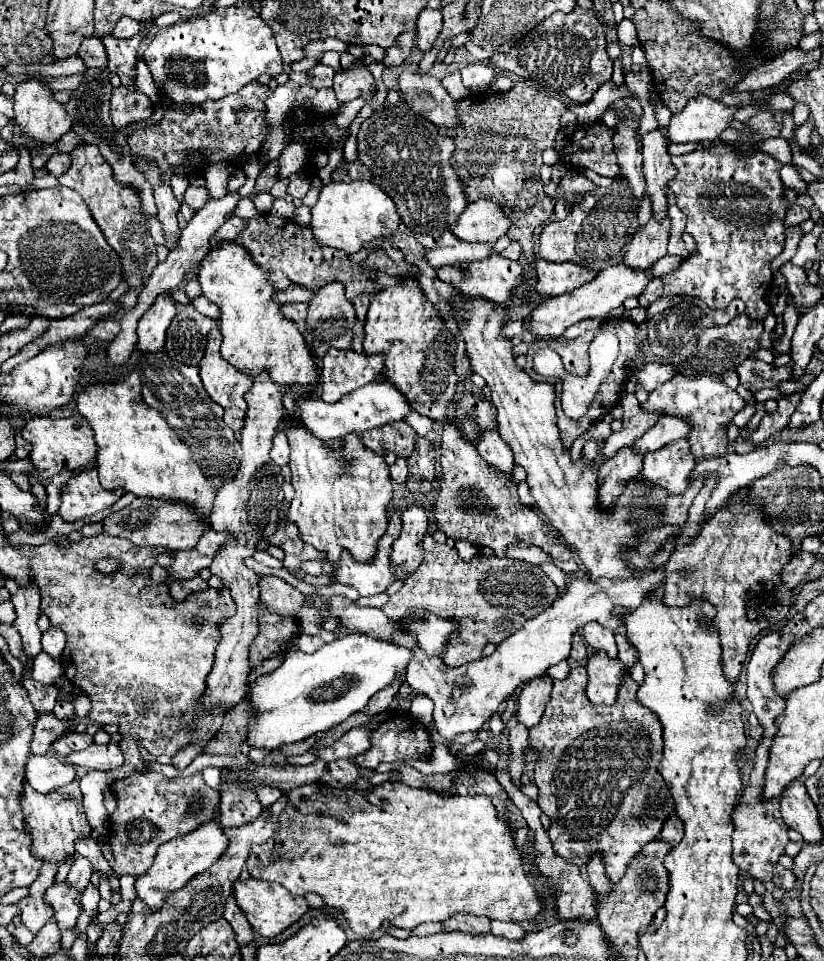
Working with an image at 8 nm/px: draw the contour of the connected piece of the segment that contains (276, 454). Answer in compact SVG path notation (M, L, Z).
M277 432L273 438L273 448L271 448L271 460L277 466L285 466L289 462L289 442L285 434Z

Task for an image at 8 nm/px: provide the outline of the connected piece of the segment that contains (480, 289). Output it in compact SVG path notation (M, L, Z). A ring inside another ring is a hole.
M489 256L481 262L471 262L471 264L453 264L453 266L441 266L437 270L437 278L455 286L461 294L465 296L481 296L491 302L507 302L511 300L513 290L523 282L523 268L519 262L501 258L501 256Z

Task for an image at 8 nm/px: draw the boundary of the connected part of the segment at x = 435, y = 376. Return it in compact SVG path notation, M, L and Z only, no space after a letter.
M407 278L405 284L381 290L371 296L371 306L365 320L363 354L385 356L385 380L393 382L415 412L439 422L455 396L457 374L453 367L455 340L445 328L435 306L425 298L417 280Z

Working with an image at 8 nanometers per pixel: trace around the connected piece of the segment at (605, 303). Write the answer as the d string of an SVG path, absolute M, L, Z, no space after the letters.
M615 264L603 272L599 272L591 282L575 288L573 292L565 292L561 296L553 296L543 300L531 314L529 314L529 332L535 340L553 340L559 338L569 326L585 320L585 318L607 318L611 310L619 308L625 298L639 296L647 282L651 280L649 270L645 272L633 272L625 264Z

